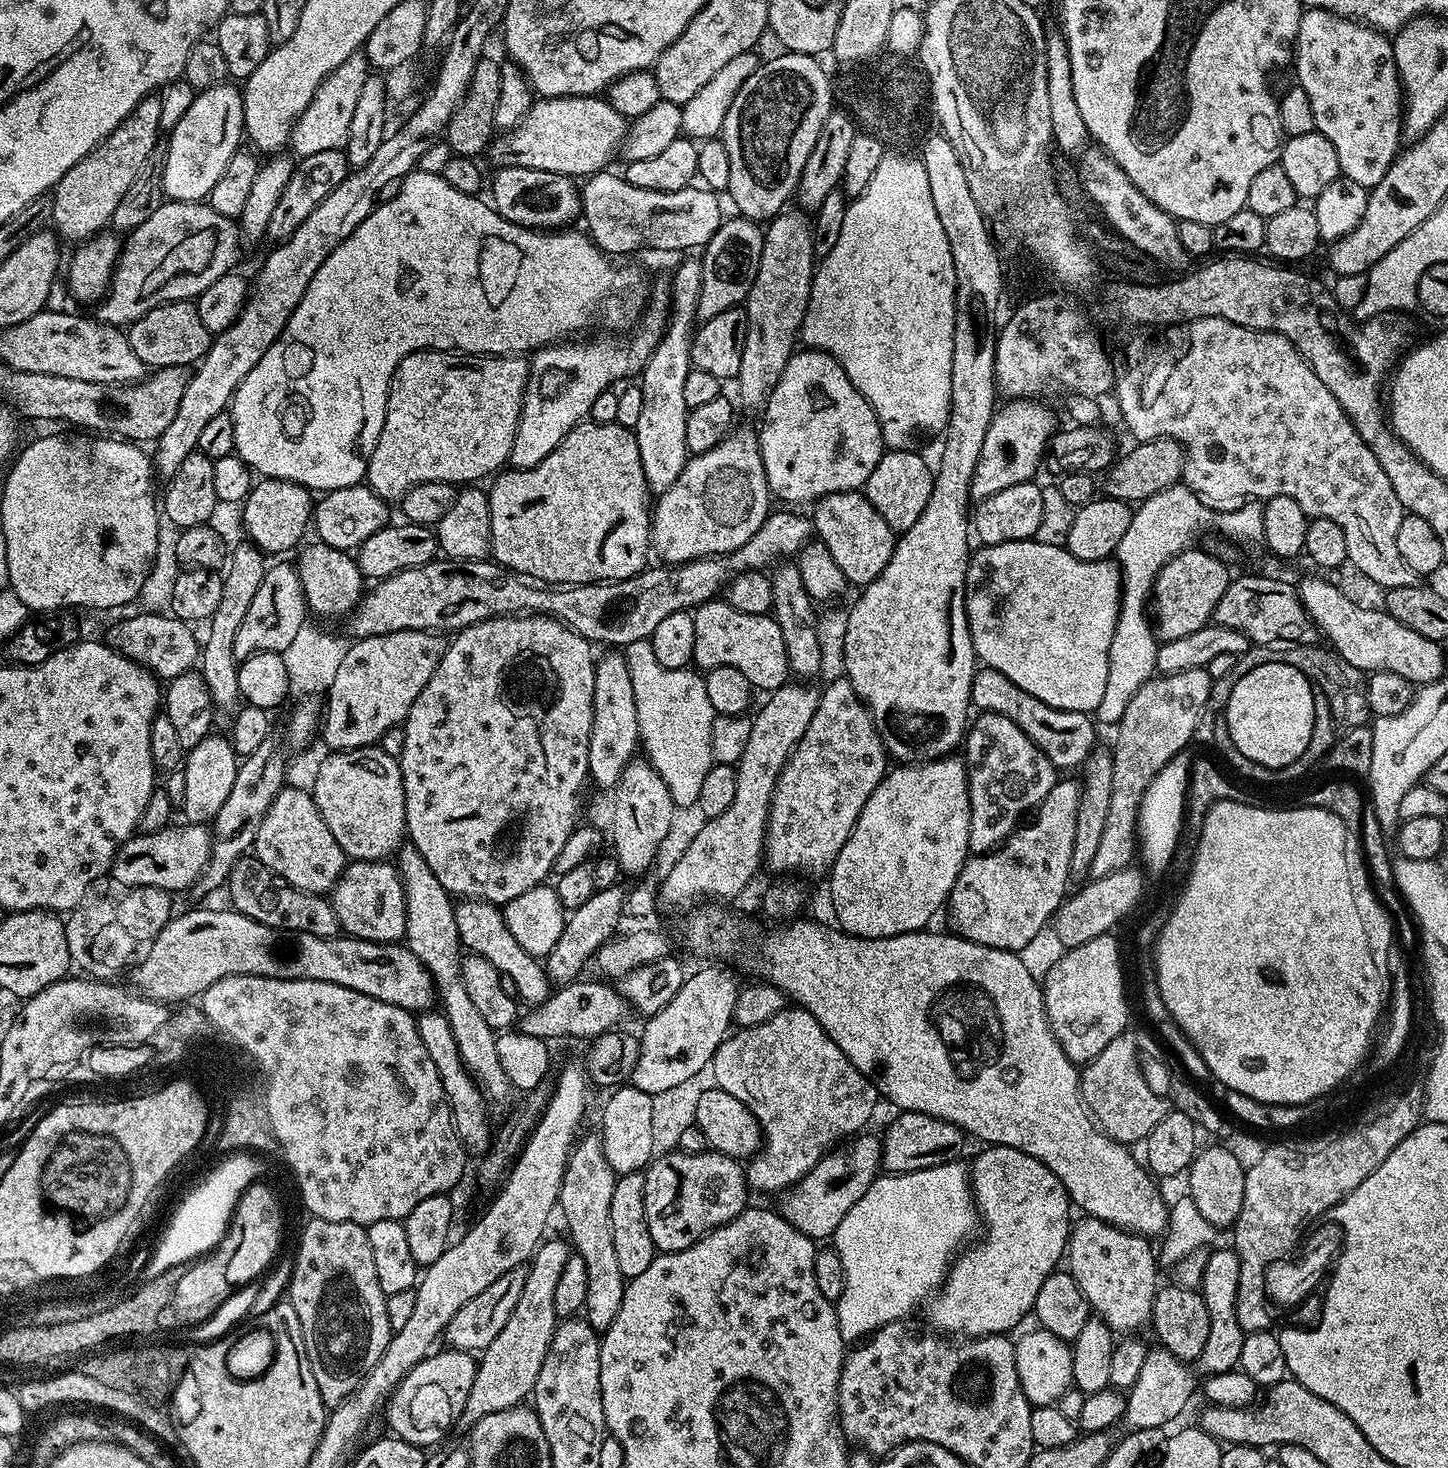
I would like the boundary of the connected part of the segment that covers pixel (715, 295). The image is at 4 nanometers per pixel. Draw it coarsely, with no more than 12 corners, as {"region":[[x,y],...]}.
{"region":[[741,216],[701,251],[703,322],[745,303],[764,245]]}

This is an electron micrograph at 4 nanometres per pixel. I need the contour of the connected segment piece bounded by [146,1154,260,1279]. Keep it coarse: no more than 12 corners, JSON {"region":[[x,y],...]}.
{"region":[[228,1154],[184,1196],[146,1264],[147,1279],[217,1248],[252,1154]]}

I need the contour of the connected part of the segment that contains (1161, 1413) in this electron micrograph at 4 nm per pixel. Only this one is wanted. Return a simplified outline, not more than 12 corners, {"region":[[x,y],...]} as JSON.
{"region":[[1159,1346],[1126,1392],[1123,1427],[1161,1429],[1198,1392]]}

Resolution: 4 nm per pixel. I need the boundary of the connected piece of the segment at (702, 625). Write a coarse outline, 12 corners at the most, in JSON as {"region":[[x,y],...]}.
{"region":[[723,599],[694,612],[695,667],[742,670],[771,694],[789,683],[771,615]]}

